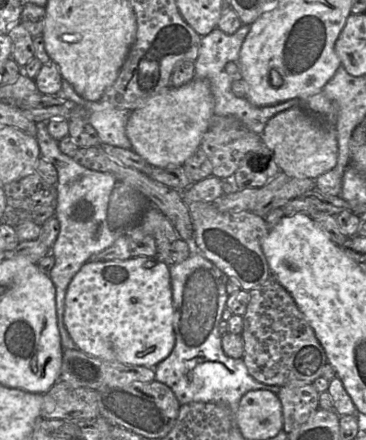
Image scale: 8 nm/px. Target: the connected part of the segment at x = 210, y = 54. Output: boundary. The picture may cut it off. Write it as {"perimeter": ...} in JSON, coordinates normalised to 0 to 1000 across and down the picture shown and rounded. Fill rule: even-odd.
{"perimeter":[[[664,55],[656,59],[656,64],[639,77],[626,80],[626,77],[612,75],[607,68],[601,68],[590,61],[571,77],[560,80],[560,82],[549,82],[541,130],[530,139],[533,141],[530,143],[533,145],[533,175],[568,182],[574,198],[577,198],[582,220],[585,220],[585,257],[587,259],[604,261],[604,264],[637,261],[637,264],[653,268],[664,277],[664,282],[669,284],[669,289],[675,293],[713,307],[727,289],[730,277],[749,261],[754,261],[757,257],[762,257],[768,252],[779,252],[795,243],[814,241],[817,234],[822,232],[822,227],[833,227],[836,223],[792,225],[792,227],[776,230],[770,234],[760,234],[760,236],[740,239],[740,241],[702,243],[702,241],[689,239],[669,220],[648,220],[637,211],[634,189],[639,184],[639,177],[617,164],[615,148],[617,148],[617,143],[637,139],[648,145],[648,150],[653,152],[653,161],[656,161],[656,145],[653,145],[650,134],[656,127],[661,100],[680,73],[680,66],[683,66],[683,57]]]}

